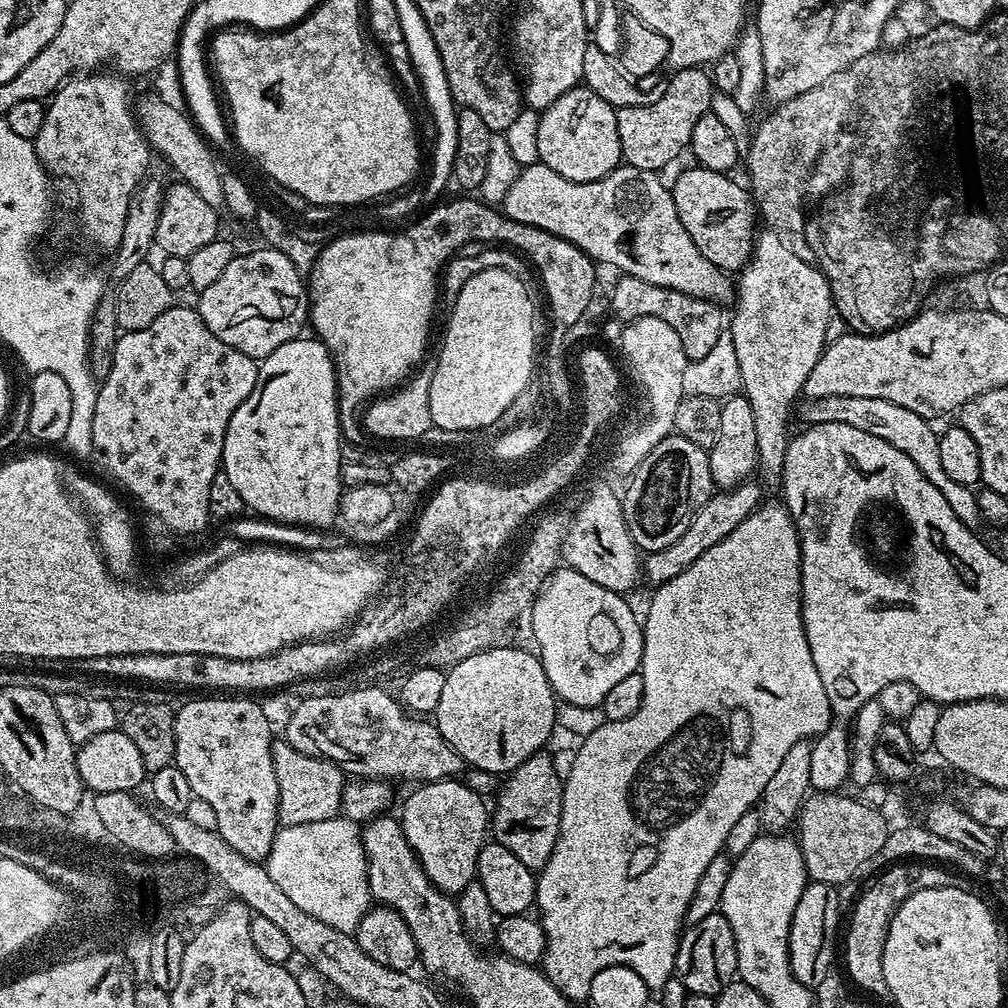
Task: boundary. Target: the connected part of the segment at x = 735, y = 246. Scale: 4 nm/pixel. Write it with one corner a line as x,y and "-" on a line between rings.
691,167
670,184
678,218
682,218
682,226
686,226
686,234
690,234
694,246
702,250
702,258
714,262
714,266
723,272
739,273
752,255
754,237
758,232
757,207
749,189
743,183
740,185
731,180
731,175
709,168

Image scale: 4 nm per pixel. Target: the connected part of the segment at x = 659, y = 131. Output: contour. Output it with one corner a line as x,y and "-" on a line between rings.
703,67
677,68
671,73
668,85
654,102
642,106
626,106
616,109
618,142
624,164
638,170
659,173
680,151
690,145
690,134
698,118
705,116
713,107
714,89
711,75

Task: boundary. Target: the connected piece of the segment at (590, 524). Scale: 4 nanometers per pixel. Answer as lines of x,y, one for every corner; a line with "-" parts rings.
596,484
589,490
584,505
577,510
572,525
567,525
562,537
562,560
567,567
578,570
578,574
586,574
590,582
621,594
628,594
636,579
641,579
642,556
624,522
621,497
612,493
610,485

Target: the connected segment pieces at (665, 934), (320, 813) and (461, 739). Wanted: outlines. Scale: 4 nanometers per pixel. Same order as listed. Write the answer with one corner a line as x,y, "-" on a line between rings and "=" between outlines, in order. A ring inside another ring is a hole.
761,503
758,510
753,512
751,516
746,517
742,522
742,526
738,526
738,530
734,530
734,534
722,538
722,542
718,542
718,546
710,546
710,550
706,550
706,554
702,554
702,558
698,558
698,562
686,566
686,570
682,570
682,574
678,574
678,578
670,578
670,582
659,585
653,592
656,593
653,594
652,601
648,604
648,613
643,613
642,616
644,649
642,650
642,662
640,663
639,671
644,683
642,686
642,706
638,706
638,710
634,710
634,714
630,714
630,718
607,721
598,730
579,741
580,749
577,750
576,757
573,758
568,772
566,768
566,775
562,780
564,797
562,798
562,818
560,819
558,842
554,846
554,854
550,854
550,862
546,862
546,866
539,869
536,876
536,903
534,908
535,911
540,911
538,919
544,931
542,971
547,980
564,997
573,1002
579,1002
579,1000
582,1000
582,1002
587,1001
591,994
591,983
594,980
594,976
599,971
616,965
624,965
629,967
630,970
636,971
639,978
642,978
642,981
650,990
658,990
662,986
666,986
666,982
676,971
676,955
678,954
680,937
682,929
686,924
690,898
694,898
694,886
698,886
698,878
702,878
702,873
706,870
706,866
710,866
710,862
714,862
714,858
725,851
728,835
731,828
734,827
734,822
738,822
738,818
742,818
742,814
749,812
753,805
763,797
766,790
766,782
770,782
770,777
773,776
774,770
778,770
782,758
786,758
786,753
789,752
790,746
794,746
794,742
799,740
808,740
809,738
819,736
821,732
829,728
834,720
832,707
826,698
826,690
822,686
822,678
818,678
818,666
814,666
814,658
810,654
810,642
806,638
804,619
800,613
800,539
796,533
796,523
792,521
792,516
788,513
783,503
=
283,738
273,739
274,778
278,778
278,821
283,827
334,820
341,815
346,773
334,762
320,756
296,752
=
489,646
462,662
452,665
446,672
446,687
434,713
434,723
446,742
464,759
465,765
497,774
513,772
526,758
541,751
544,743
557,727
558,697
546,678
539,655
520,648
496,648

